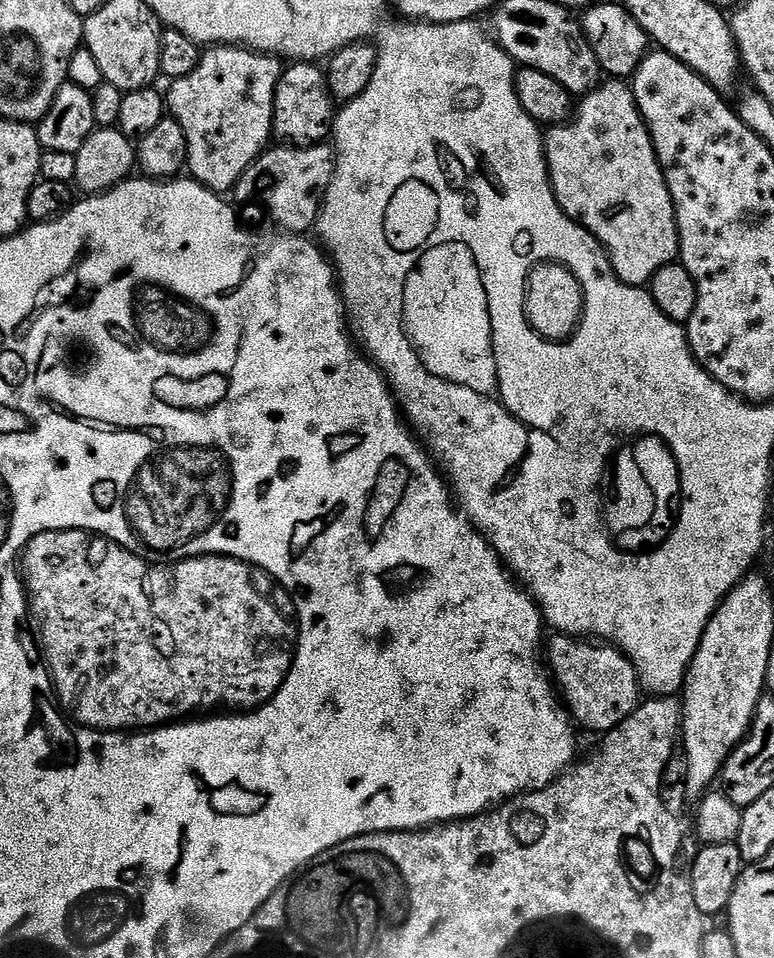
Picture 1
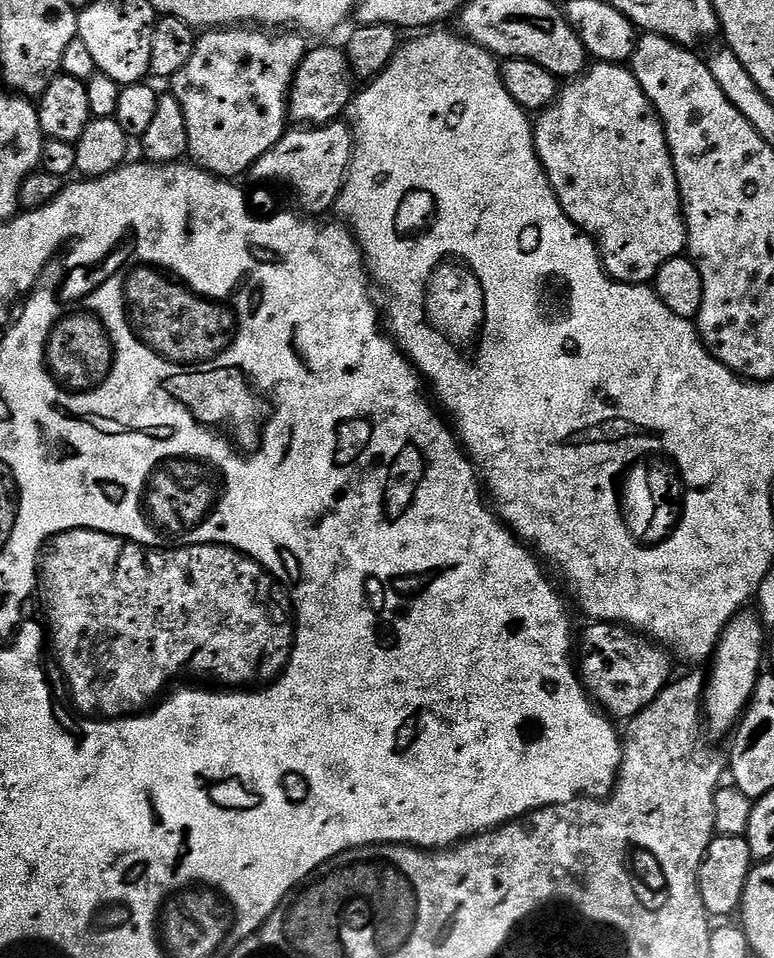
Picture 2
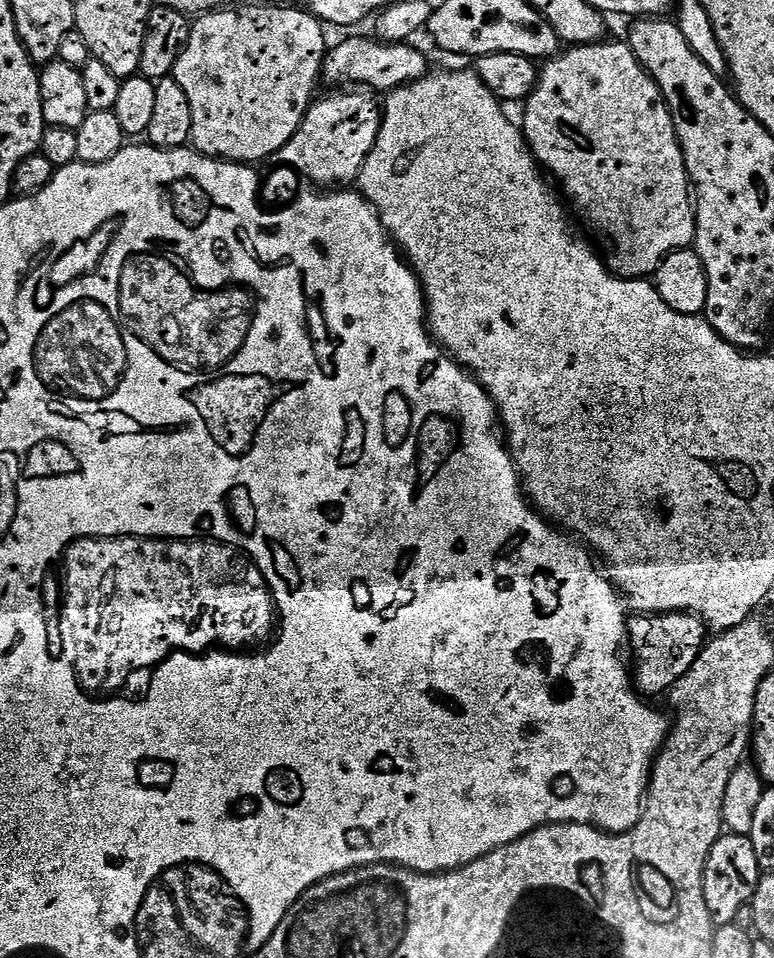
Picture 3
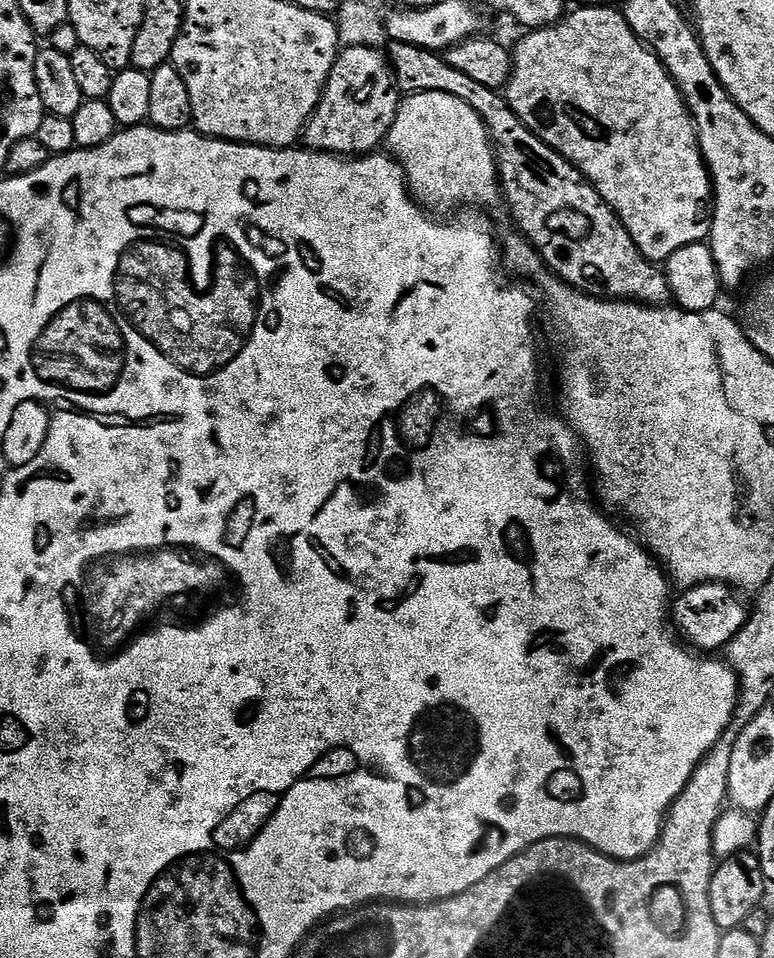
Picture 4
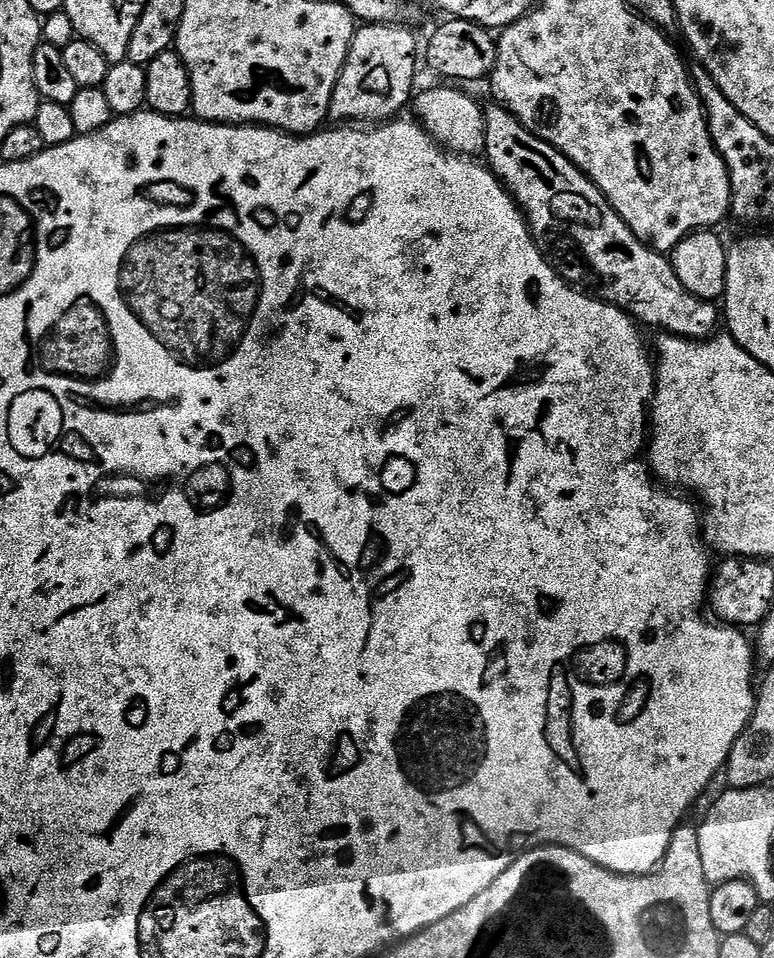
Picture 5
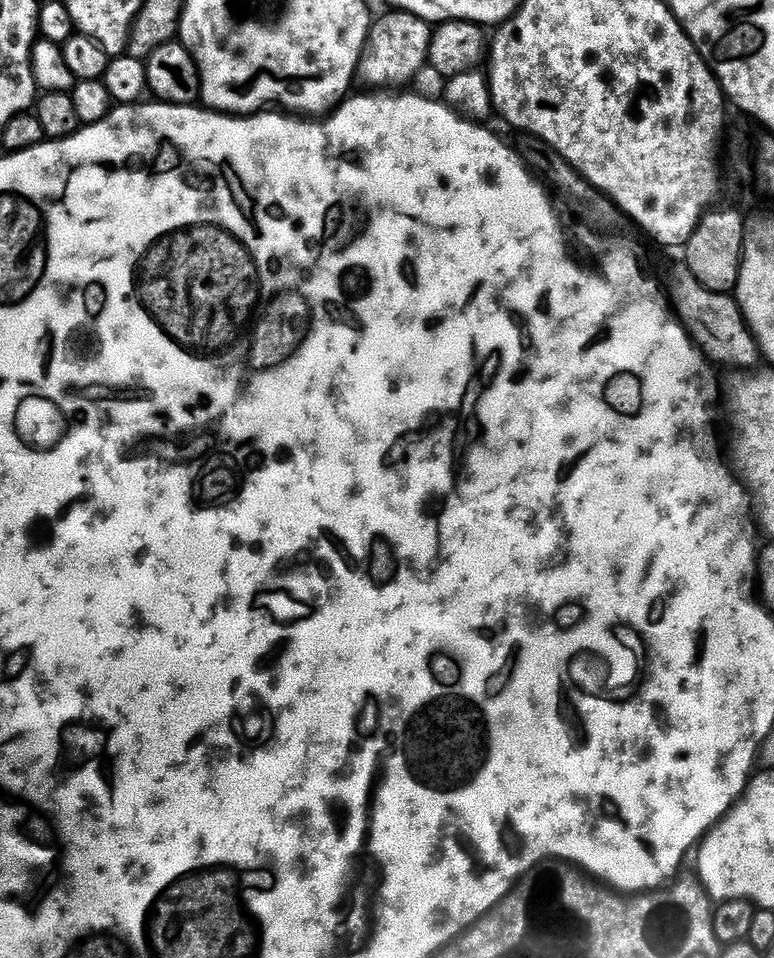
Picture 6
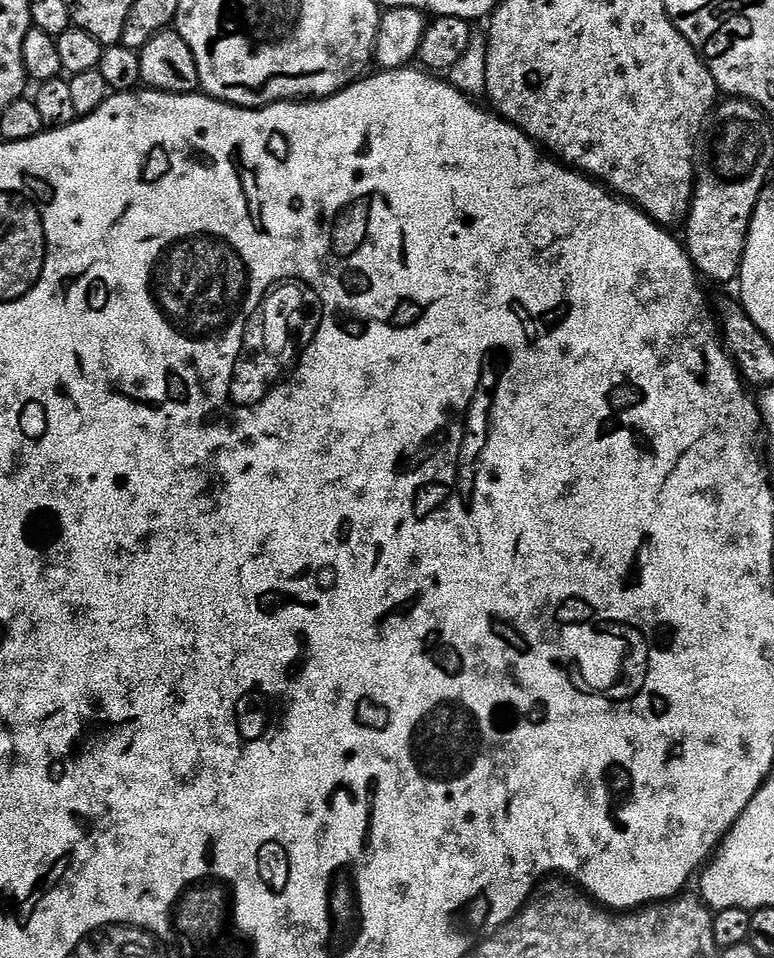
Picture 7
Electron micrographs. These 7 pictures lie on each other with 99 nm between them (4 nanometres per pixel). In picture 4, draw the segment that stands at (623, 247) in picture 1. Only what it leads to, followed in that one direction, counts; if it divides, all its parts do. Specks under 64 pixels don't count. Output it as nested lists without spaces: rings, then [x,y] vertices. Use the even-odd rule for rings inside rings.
[[[619,7],[616,8],[580,8],[577,12],[569,11],[567,15],[565,15],[557,24],[551,24],[548,28],[537,28],[535,30],[529,31],[528,36],[524,36],[520,40],[520,45],[517,48],[514,48],[512,52],[512,77],[508,79],[508,86],[506,89],[506,99],[514,110],[514,114],[520,119],[521,122],[527,128],[531,130],[534,135],[539,138],[542,142],[546,142],[548,145],[552,147],[556,152],[560,152],[564,157],[566,157],[571,164],[583,174],[583,176],[588,179],[592,185],[598,190],[598,194],[600,197],[606,201],[612,209],[616,212],[617,216],[620,217],[622,223],[626,226],[626,230],[630,234],[630,238],[634,238],[634,246],[638,246],[638,250],[641,254],[643,254],[646,259],[653,262],[667,262],[670,258],[670,254],[674,254],[674,250],[682,250],[682,246],[690,246],[691,244],[698,244],[704,241],[707,241],[708,234],[712,230],[712,201],[714,199],[712,194],[712,175],[708,173],[708,167],[706,166],[706,162],[704,161],[704,155],[702,154],[702,150],[700,149],[700,143],[698,142],[698,134],[696,133],[696,127],[694,126],[694,122],[692,121],[692,115],[690,114],[690,110],[686,106],[686,102],[684,101],[684,95],[680,93],[678,90],[678,86],[674,82],[674,78],[670,73],[666,70],[666,66],[663,62],[657,58],[655,52],[652,51],[648,45],[643,44],[642,41],[639,40],[638,37],[634,34],[634,30],[630,28],[628,23],[626,22],[626,18],[624,17],[623,11]]]

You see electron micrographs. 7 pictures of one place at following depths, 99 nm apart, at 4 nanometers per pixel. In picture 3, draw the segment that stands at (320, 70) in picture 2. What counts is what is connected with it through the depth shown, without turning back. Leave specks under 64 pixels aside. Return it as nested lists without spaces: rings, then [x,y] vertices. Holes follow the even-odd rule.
[[[352,36],[327,49],[322,63],[322,80],[336,84],[332,86],[367,86],[377,93],[387,94],[393,88],[402,88],[429,71],[427,58],[410,45],[408,42],[385,44],[375,38],[367,40],[364,36]]]

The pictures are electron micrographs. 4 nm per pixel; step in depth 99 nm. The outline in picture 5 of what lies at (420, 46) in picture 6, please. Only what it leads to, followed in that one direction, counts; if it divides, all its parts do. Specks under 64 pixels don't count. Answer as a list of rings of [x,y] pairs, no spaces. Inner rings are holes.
[[[364,24],[357,27],[356,33],[352,35],[352,41],[350,42],[350,50],[348,51],[348,57],[346,62],[342,66],[342,74],[338,78],[338,82],[334,86],[334,94],[332,95],[332,101],[330,102],[330,110],[328,111],[329,117],[336,122],[388,122],[393,118],[399,117],[400,112],[404,107],[409,107],[410,101],[413,99],[414,91],[412,87],[416,84],[416,36],[411,27],[402,24]]]

